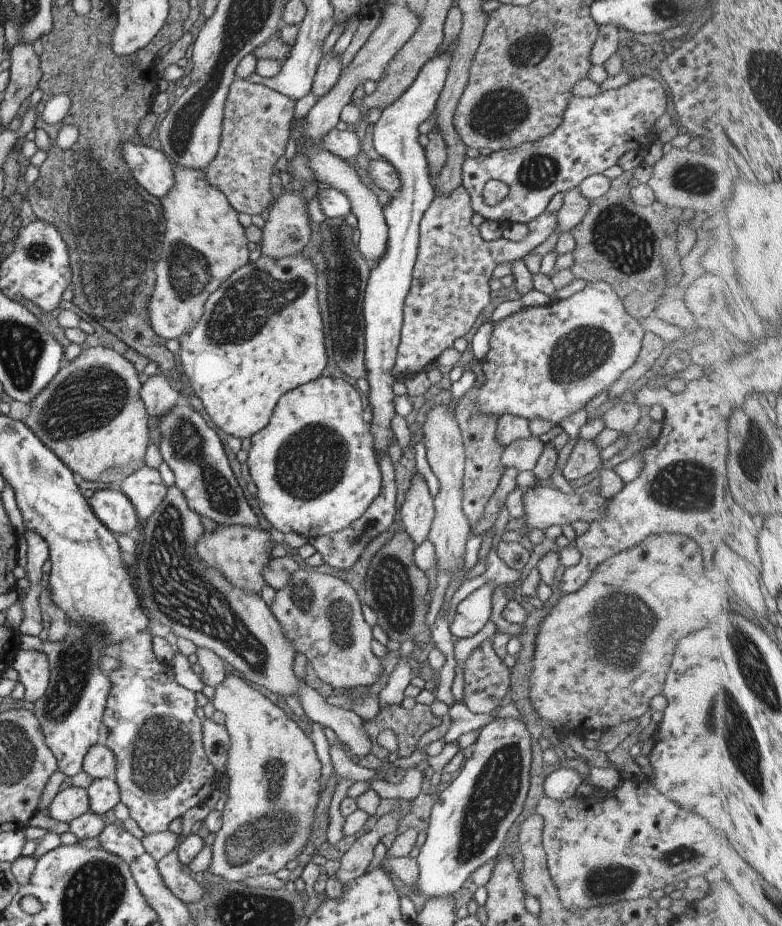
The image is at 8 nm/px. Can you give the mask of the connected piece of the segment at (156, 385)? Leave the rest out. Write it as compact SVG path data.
M159 372L141 377L139 396L148 416L148 430L151 442L159 446L159 416L169 412L177 402L178 389Z

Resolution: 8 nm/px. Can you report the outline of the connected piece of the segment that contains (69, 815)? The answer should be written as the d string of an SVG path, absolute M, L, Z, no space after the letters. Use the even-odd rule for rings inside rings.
M73 787L57 792L48 806L50 817L59 822L71 822L88 811L88 796L84 788Z

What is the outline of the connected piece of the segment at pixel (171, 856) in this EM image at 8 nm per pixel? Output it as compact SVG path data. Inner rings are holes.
M173 848L167 856L163 856L159 862L156 862L156 866L163 884L171 894L185 906L189 906L203 898L203 889L201 884L195 882L192 875L181 868L182 864L179 864L175 850L177 848Z

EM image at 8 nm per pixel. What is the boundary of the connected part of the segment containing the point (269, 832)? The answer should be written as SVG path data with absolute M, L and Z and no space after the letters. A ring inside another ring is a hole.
M225 671L225 678L214 686L213 691L211 704L214 710L223 713L223 725L229 735L223 773L228 778L228 784L227 797L221 810L222 823L211 845L211 862L207 871L227 882L251 880L259 874L275 874L305 847L319 796L319 760L313 743L299 726L281 708L251 688L243 678Z

